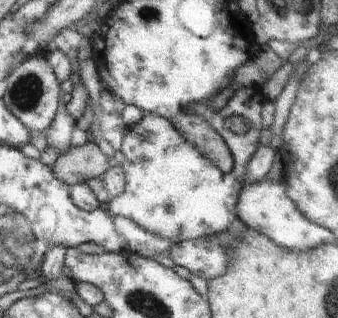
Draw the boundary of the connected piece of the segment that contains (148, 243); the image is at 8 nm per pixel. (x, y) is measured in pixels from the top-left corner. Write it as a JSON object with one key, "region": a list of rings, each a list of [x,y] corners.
{"region":[[[118,215],[113,216],[113,221],[116,230],[124,236],[128,248],[140,254],[140,256],[154,258],[154,256],[160,256],[160,254],[168,255],[168,252],[170,252],[170,246],[173,242],[142,230],[130,218]]]}

